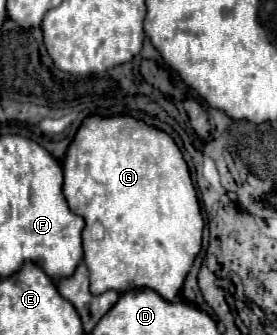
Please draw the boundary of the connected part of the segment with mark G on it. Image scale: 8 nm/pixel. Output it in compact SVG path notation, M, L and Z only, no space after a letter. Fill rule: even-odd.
M132 116L86 118L82 122L82 126L78 128L76 138L70 144L70 148L66 152L66 158L64 158L64 196L66 196L66 202L68 202L70 210L74 214L82 216L84 222L86 222L86 230L84 230L84 236L82 236L84 238L84 264L90 270L90 292L92 294L102 294L106 290L126 292L126 290L132 290L132 288L152 288L154 292L158 292L168 302L172 302L178 296L178 292L180 292L180 288L184 284L184 278L186 278L188 270L192 268L196 254L202 248L204 220L202 220L202 214L200 214L200 204L198 204L198 198L196 198L196 192L194 192L194 186L192 186L192 180L190 180L188 166L186 166L186 162L184 162L178 146L174 144L174 140L168 134L158 132L156 128L150 128L144 122L134 120ZM96 222L102 224L102 228L104 228L104 236L102 238L94 238L92 232L90 232L90 228Z

